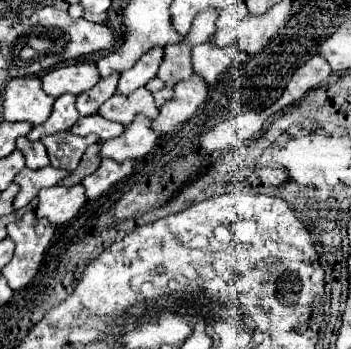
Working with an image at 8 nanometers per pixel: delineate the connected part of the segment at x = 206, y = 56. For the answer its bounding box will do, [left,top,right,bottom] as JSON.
[192,44,238,84]

